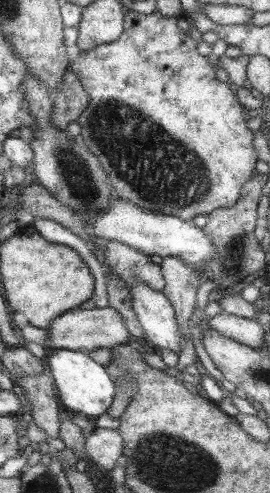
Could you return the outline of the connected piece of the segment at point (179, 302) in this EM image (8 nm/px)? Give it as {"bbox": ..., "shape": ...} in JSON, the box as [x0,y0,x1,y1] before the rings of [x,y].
{"bbox":[160,257,202,335],"shape":[[[174,257],[162,258],[160,270],[166,283],[161,293],[169,298],[174,306],[179,330],[186,335],[190,332],[188,321],[194,311],[196,290],[202,283],[202,277],[197,268],[184,265],[181,260]]]}

